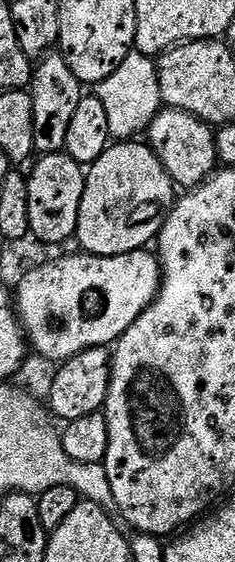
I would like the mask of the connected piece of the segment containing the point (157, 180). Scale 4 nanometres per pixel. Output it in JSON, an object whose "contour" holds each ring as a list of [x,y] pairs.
{"contour":[[[118,141],[107,147],[104,154],[98,160],[89,164],[85,172],[86,184],[84,193],[80,201],[80,209],[76,212],[78,219],[78,243],[83,252],[87,255],[96,255],[99,257],[113,257],[127,246],[126,238],[130,235],[130,218],[134,215],[134,202],[137,201],[138,195],[145,195],[149,204],[155,199],[163,200],[168,193],[173,191],[173,182],[162,165],[162,160],[156,154],[153,146],[145,147],[139,141]]]}

